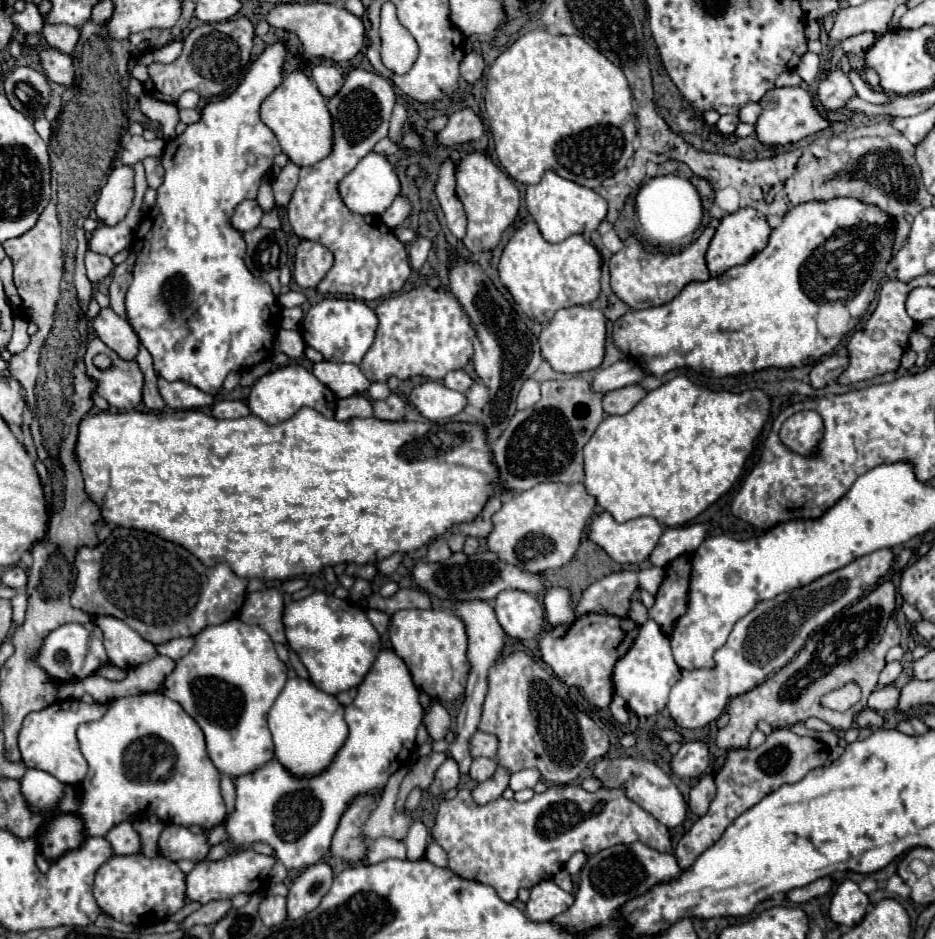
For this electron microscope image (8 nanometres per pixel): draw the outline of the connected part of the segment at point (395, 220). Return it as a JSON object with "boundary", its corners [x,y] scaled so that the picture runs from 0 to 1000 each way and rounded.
{"boundary":[[[428,207],[428,209],[419,215],[419,219],[409,228],[409,234],[411,234],[411,239],[413,239],[415,243],[424,243],[426,239],[430,239],[430,236],[436,232],[439,224],[441,224],[439,211]]]}

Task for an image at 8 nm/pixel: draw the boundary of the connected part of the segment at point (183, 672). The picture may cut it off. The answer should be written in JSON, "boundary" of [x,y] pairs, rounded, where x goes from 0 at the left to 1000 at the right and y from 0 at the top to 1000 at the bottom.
{"boundary":[[[250,658],[233,667],[222,667],[210,677],[207,690],[188,705],[188,714],[175,726],[175,739],[195,750],[195,754],[212,769],[218,777],[222,803],[229,816],[248,826],[261,826],[261,822],[272,822],[293,807],[291,784],[284,771],[284,760],[297,739],[306,728],[306,707],[295,699],[293,684],[278,667],[261,665]]]}

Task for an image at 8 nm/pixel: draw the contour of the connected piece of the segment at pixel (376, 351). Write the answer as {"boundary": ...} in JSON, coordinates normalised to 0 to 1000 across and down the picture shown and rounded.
{"boundary":[[[449,305],[439,311],[417,315],[406,322],[406,326],[402,328],[402,337],[406,343],[402,351],[402,362],[385,386],[385,394],[389,396],[389,400],[394,400],[396,407],[413,407],[415,400],[432,405],[447,398],[458,400],[460,405],[473,405],[481,394],[496,392],[496,388],[503,383],[507,375],[505,373],[507,351],[503,347],[503,341],[479,309],[462,309],[458,305]]]}

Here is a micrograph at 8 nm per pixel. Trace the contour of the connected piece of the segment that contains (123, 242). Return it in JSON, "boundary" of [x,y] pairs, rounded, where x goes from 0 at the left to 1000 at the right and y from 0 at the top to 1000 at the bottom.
{"boundary":[[[148,173],[143,177],[143,185],[145,185],[145,209],[143,209],[141,224],[124,241],[107,241],[98,247],[98,253],[94,258],[98,268],[120,275],[122,271],[126,271],[126,268],[130,268],[133,264],[139,262],[139,258],[143,253],[143,245],[148,241],[148,234],[150,234],[152,211],[154,211],[154,204],[158,200],[156,190],[154,190],[154,175],[152,173]]]}

